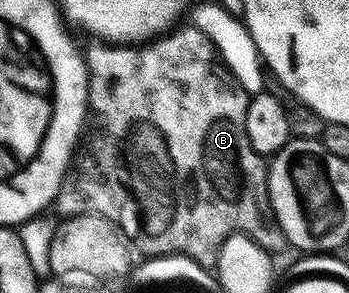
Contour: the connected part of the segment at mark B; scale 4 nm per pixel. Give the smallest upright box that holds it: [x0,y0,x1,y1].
[54,27,286,271]

